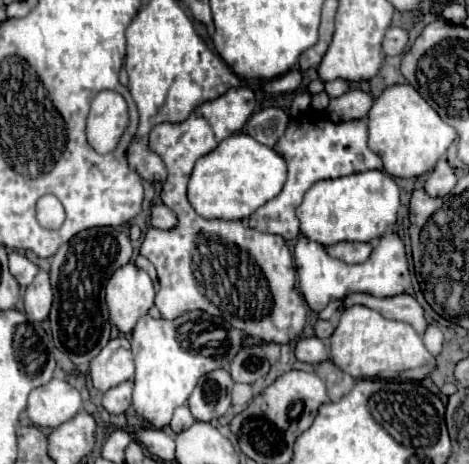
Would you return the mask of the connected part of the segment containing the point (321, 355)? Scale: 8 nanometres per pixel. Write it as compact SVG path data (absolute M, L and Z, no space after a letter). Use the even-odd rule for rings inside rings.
M304 337L296 343L296 357L304 363L322 363L328 361L328 353L324 349L324 343L318 337Z

